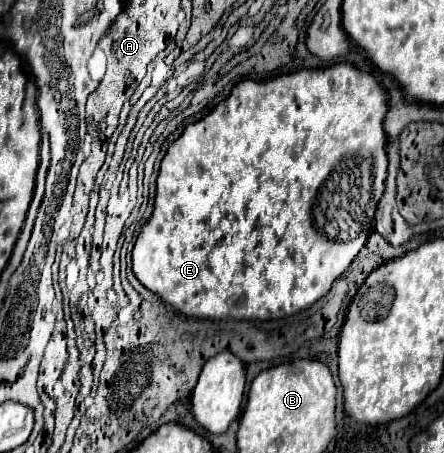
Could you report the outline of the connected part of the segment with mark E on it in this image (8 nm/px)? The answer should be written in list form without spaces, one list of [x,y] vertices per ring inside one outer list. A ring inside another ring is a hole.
[[[338,63],[324,69],[302,69],[262,83],[236,83],[224,103],[220,103],[198,123],[184,129],[184,133],[170,145],[160,163],[154,211],[148,223],[142,227],[142,233],[132,251],[132,271],[138,281],[176,311],[198,319],[222,319],[230,315],[232,319],[270,321],[290,317],[320,301],[330,291],[334,279],[350,267],[374,229],[374,213],[384,193],[388,167],[386,131],[382,129],[382,117],[386,117],[388,103],[390,99],[386,87],[380,85],[370,73],[356,69],[352,63]]]

